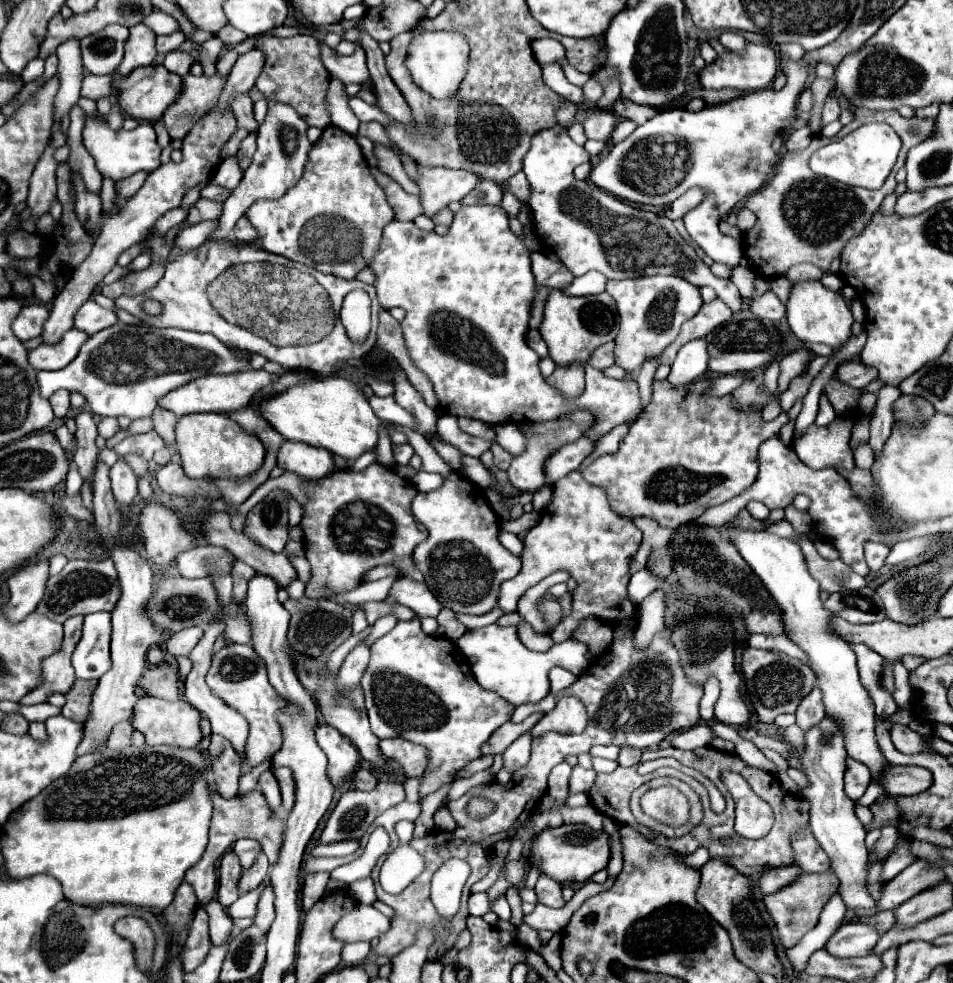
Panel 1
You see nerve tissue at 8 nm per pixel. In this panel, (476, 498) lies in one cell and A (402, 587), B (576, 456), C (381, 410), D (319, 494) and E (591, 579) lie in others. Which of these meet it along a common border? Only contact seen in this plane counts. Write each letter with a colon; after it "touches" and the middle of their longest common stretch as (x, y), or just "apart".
A: touches (433, 593)
B: apart
C: touches (405, 426)
D: touches (423, 540)
E: touches (508, 579)

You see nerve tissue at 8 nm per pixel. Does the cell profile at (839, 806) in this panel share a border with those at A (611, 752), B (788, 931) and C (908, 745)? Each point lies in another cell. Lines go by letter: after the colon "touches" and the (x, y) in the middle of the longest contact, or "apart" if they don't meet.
A: apart
B: touches (836, 878)
C: apart

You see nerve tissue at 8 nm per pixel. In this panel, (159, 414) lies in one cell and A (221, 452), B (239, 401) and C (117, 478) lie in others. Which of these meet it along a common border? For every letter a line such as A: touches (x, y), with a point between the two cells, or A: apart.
A: touches (174, 433)
B: touches (169, 409)
C: apart

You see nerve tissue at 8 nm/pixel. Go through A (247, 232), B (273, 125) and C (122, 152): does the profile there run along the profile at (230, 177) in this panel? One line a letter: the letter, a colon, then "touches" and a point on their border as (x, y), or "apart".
A: apart
B: touches (239, 181)
C: apart

